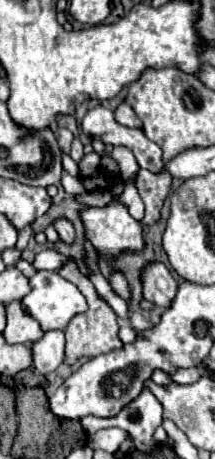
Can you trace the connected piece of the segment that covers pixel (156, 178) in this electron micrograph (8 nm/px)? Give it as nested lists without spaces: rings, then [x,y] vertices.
[[[149,169],[137,171],[135,187],[145,203],[145,217],[141,221],[143,225],[153,225],[159,221],[163,201],[171,191],[171,183],[173,177],[167,171],[159,171],[159,173],[151,173]]]

